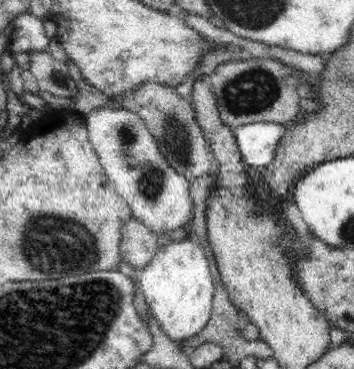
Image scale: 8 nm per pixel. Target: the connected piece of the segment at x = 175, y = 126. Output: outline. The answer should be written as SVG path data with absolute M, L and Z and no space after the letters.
M154 83L139 85L135 94L124 94L119 97L123 101L123 109L137 113L148 124L149 132L159 143L167 164L185 178L187 183L211 171L214 165L211 151L205 142L203 132L195 124L195 112L191 108L189 99L180 98L173 87L161 87Z

